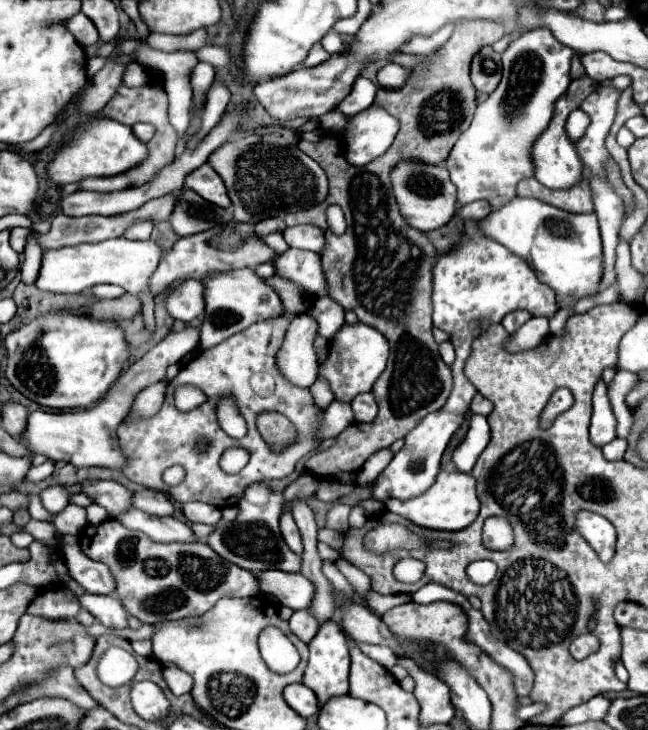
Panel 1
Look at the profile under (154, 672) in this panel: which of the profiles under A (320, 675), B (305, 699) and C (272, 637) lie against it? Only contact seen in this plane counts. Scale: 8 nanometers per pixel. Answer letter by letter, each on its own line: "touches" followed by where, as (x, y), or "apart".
A: apart
B: apart
C: apart

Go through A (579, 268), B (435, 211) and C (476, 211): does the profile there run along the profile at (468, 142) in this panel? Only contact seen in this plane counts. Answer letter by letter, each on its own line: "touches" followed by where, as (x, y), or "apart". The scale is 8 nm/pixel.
A: touches (504, 205)
B: touches (452, 183)
C: touches (476, 200)

